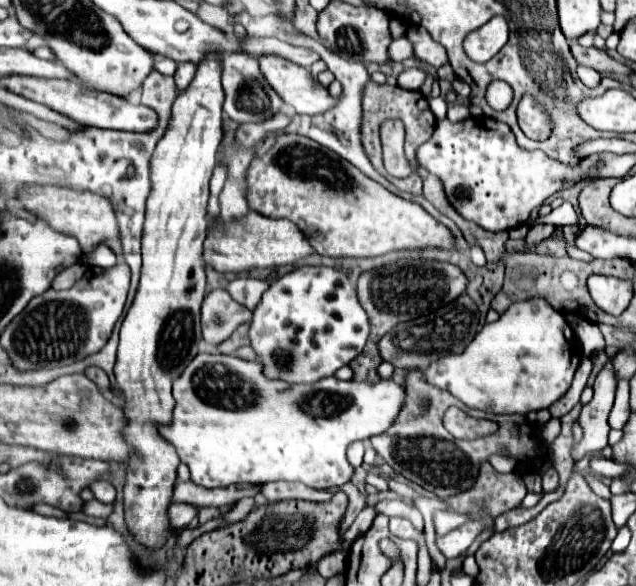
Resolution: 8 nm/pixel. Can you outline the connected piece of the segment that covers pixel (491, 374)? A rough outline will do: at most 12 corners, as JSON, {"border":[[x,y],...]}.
{"border":[[545,300],[513,304],[423,378],[471,410],[561,398],[581,344]]}

